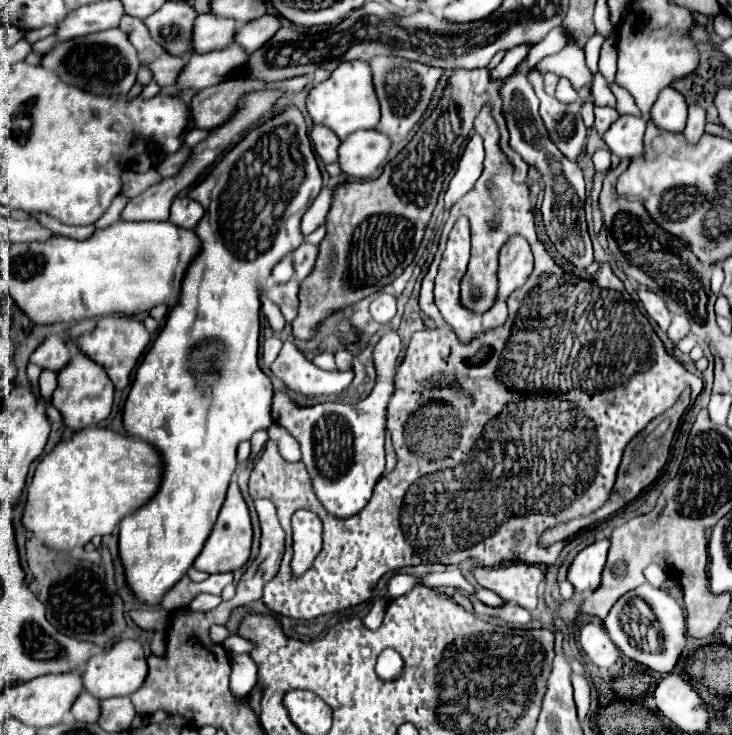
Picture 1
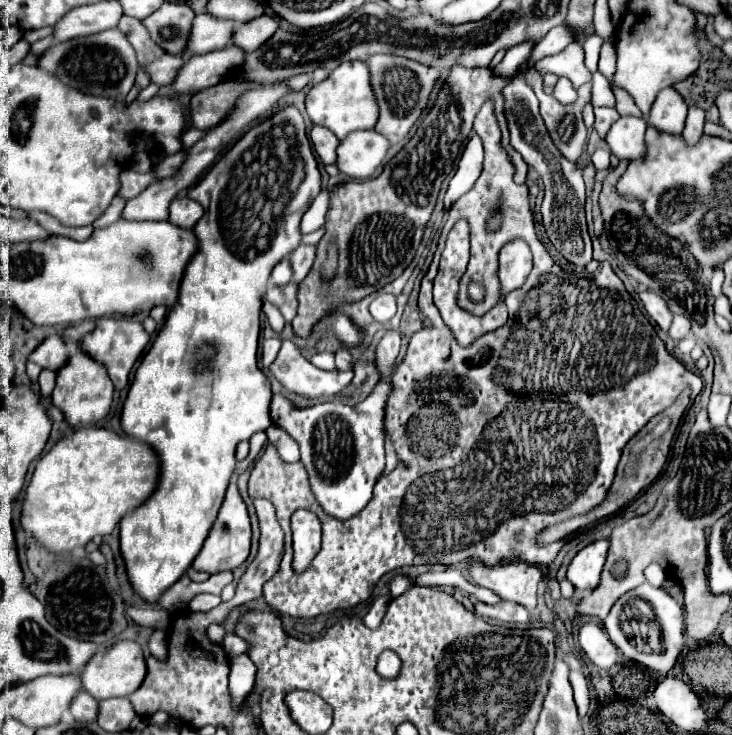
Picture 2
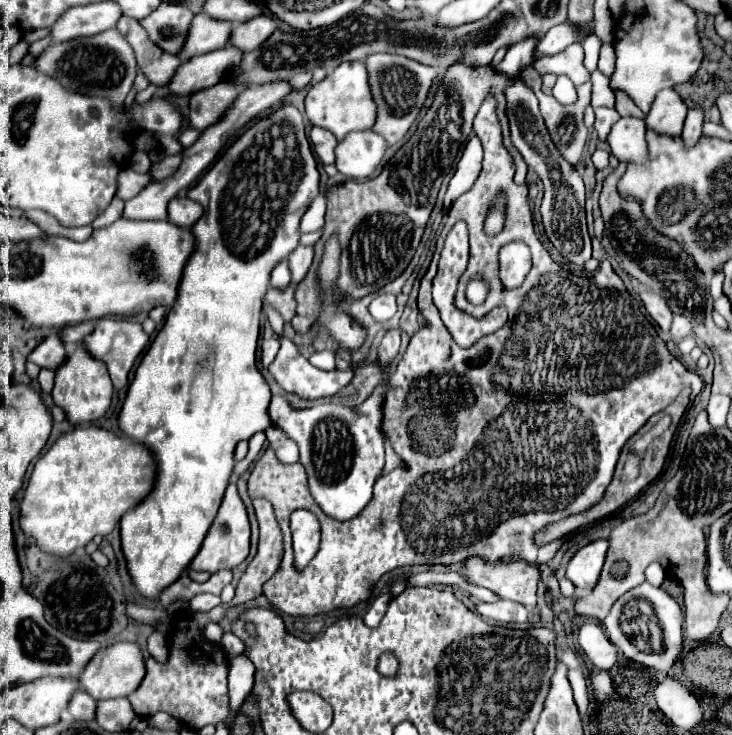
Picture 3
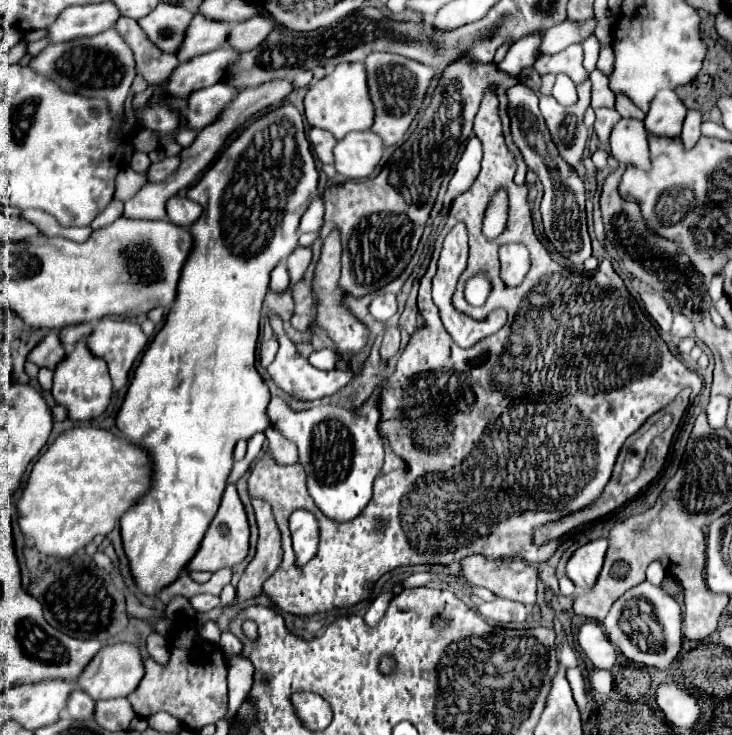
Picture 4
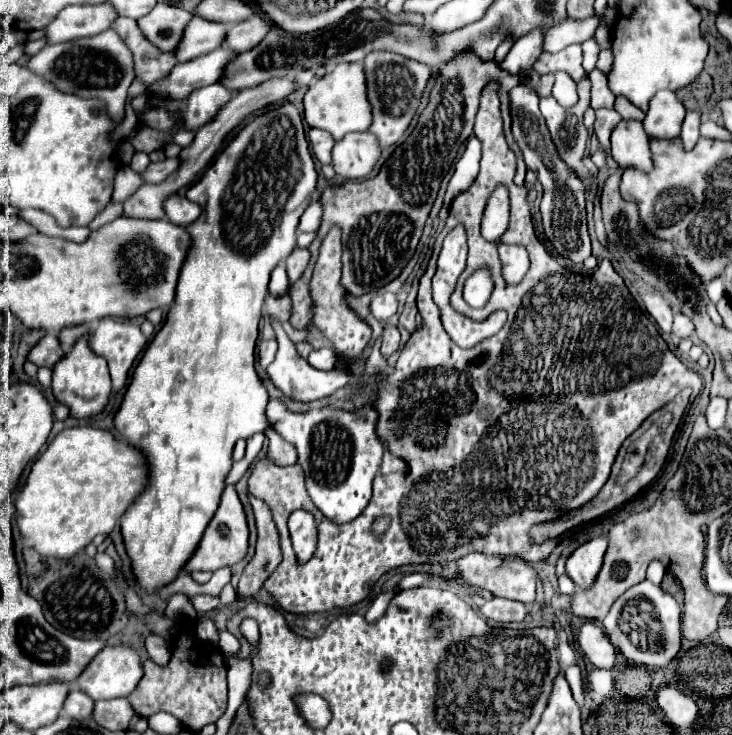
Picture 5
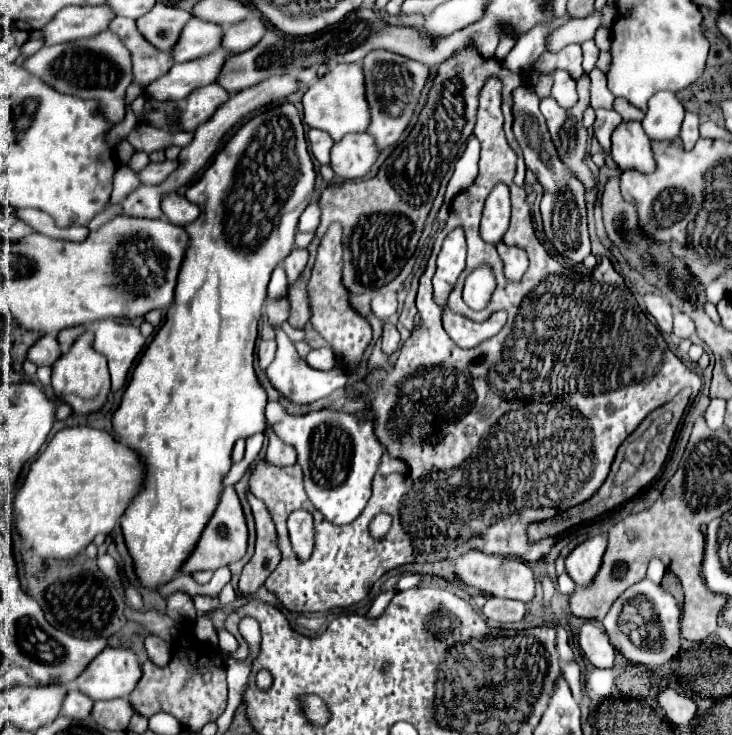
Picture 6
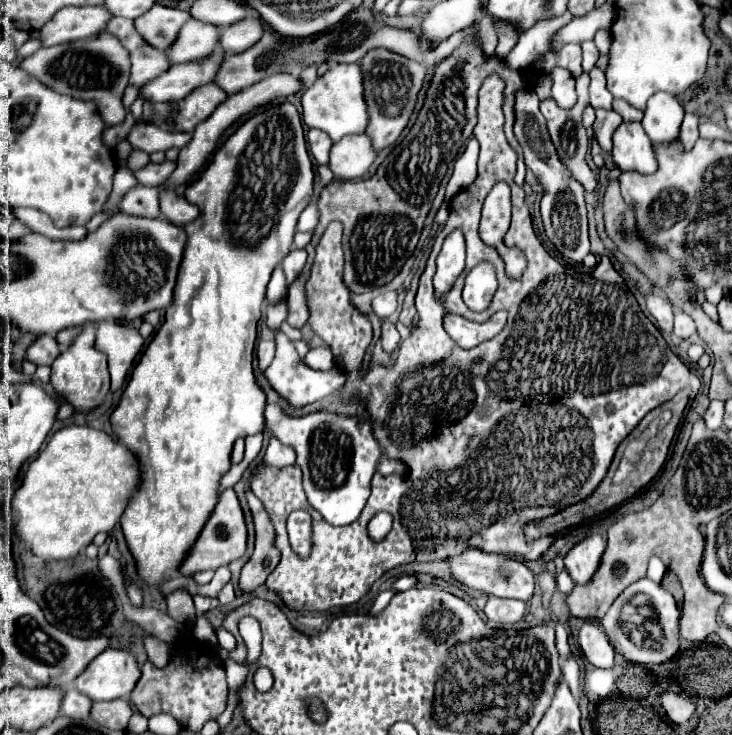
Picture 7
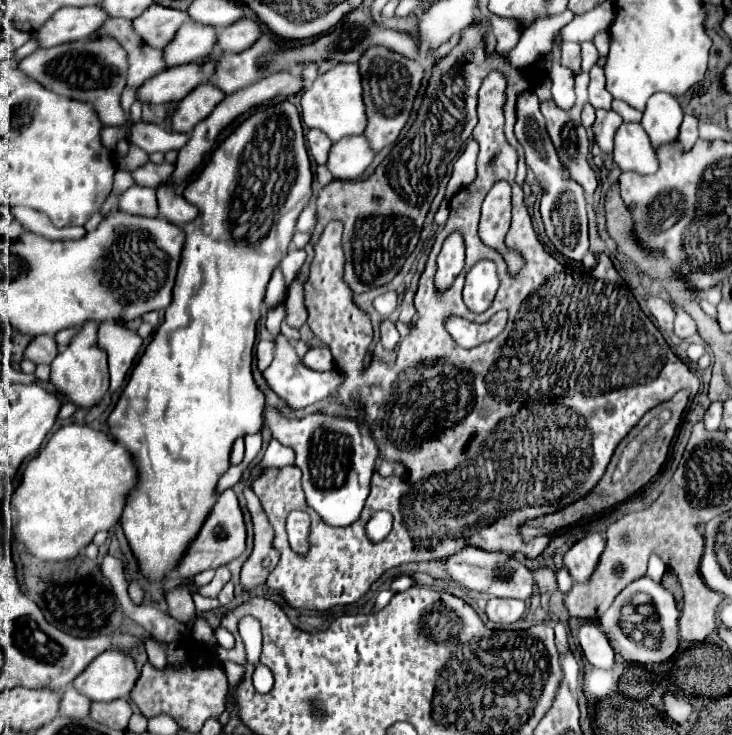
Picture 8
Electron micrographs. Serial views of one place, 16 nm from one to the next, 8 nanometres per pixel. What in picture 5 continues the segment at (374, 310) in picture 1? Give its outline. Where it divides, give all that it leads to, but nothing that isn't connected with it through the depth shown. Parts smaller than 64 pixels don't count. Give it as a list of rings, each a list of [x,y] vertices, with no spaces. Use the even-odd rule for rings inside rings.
[[[388,292],[388,294],[376,296],[370,304],[370,310],[380,322],[386,322],[390,316],[396,314],[396,294]]]

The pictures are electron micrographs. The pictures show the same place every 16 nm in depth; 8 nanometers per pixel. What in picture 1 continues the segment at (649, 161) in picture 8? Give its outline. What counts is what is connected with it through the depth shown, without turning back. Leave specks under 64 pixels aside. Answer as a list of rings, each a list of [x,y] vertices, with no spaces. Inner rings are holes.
[[[620,116],[604,134],[604,142],[618,158],[638,158],[644,154],[646,120],[636,116]]]

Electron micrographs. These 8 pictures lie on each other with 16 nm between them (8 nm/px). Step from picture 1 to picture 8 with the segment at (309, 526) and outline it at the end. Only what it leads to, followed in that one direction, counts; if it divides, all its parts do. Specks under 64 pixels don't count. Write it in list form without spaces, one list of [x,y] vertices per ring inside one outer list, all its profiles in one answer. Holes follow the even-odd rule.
[[[292,512],[286,522],[288,544],[294,552],[304,554],[308,550],[308,514],[306,512]]]

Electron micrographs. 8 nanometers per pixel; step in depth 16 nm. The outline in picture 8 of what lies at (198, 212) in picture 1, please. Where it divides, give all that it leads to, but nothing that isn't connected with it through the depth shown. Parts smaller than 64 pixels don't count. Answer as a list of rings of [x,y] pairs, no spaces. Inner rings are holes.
[[[164,184],[156,186],[156,196],[158,196],[160,216],[164,216],[166,220],[170,220],[176,226],[182,226],[182,224],[194,220],[198,214],[198,210],[192,204],[188,204],[172,188],[164,188]]]

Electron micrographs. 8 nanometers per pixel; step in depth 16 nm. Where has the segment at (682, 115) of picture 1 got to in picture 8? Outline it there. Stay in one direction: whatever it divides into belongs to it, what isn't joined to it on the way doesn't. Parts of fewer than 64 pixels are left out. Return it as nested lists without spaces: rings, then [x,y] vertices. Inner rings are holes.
[[[658,92],[650,96],[640,124],[650,136],[652,146],[660,148],[676,140],[680,122],[682,122],[682,108],[678,100],[674,96]]]

